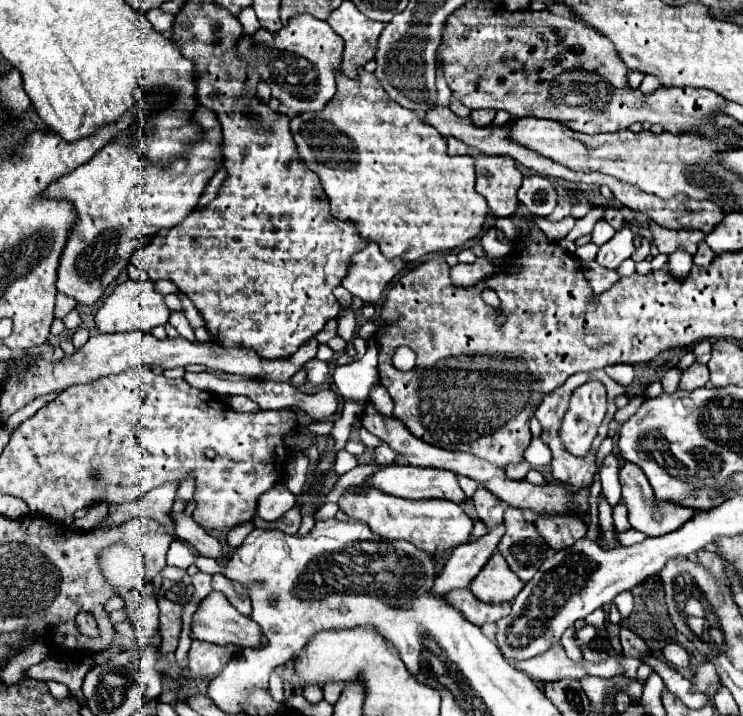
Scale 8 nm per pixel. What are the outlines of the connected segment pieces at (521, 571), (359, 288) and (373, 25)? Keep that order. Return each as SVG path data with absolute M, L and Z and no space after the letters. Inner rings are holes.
M508 507L504 513L504 527L506 533L498 543L498 551L522 581L530 581L546 559L548 545L536 527L524 519L522 509Z
M368 243L362 253L354 255L354 267L342 281L354 297L360 297L364 303L376 305L382 299L388 283L404 269L404 261L400 257L386 259L376 243Z
M344 1L328 17L330 27L344 39L342 53L342 73L356 79L356 69L374 59L374 49L378 33L382 33L382 23L368 19L360 13L352 1Z

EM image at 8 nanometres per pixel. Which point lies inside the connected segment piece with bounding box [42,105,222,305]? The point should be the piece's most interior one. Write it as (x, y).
(122, 200)

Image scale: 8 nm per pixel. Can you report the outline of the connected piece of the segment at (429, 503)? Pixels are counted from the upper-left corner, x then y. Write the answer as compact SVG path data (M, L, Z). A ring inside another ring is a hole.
M370 489L362 493L346 491L340 497L338 505L350 519L366 521L372 533L386 539L404 539L430 555L440 555L444 551L454 549L456 545L468 543L472 535L472 519L464 513L460 505L454 505L454 501L446 501L446 499L408 501L408 499L390 497L386 493L378 493Z

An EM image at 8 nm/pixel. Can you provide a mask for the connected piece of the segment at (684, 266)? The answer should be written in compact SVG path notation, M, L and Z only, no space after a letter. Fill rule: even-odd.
M676 251L670 255L668 259L668 265L670 265L670 271L676 275L676 273L682 273L686 275L692 267L692 255L686 253L686 251Z

